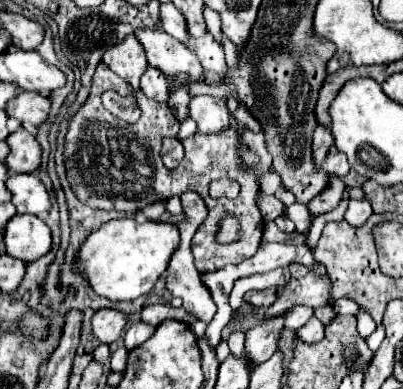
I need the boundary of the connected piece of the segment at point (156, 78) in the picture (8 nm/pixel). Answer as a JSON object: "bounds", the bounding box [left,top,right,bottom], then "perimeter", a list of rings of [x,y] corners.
{"bounds":[140,68,168,102],"perimeter":[[[156,68],[146,70],[146,74],[140,80],[140,88],[148,98],[152,98],[156,102],[168,100],[168,80]]]}

